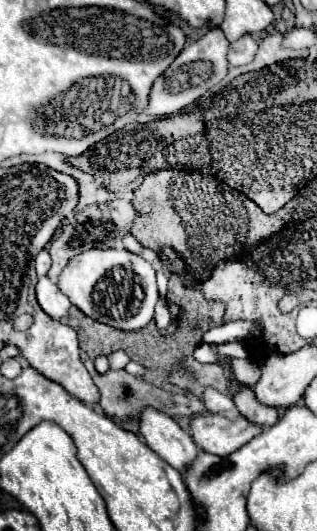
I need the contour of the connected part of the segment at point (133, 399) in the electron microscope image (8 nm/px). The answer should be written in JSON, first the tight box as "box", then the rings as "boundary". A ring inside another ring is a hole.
{"box":[85,360,205,420],"boundary":[[[85,360],[85,368],[93,376],[93,382],[97,384],[101,392],[101,406],[109,418],[119,418],[119,420],[139,420],[141,412],[145,408],[155,408],[167,416],[197,416],[205,414],[205,406],[199,398],[195,396],[183,396],[183,394],[171,394],[163,388],[157,388],[139,376],[129,376],[125,370],[109,370],[105,374],[99,374],[93,366],[93,360]]]}

